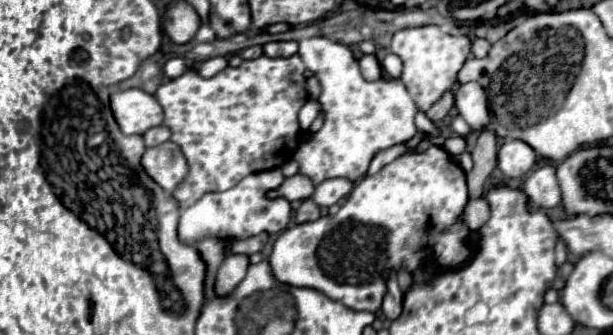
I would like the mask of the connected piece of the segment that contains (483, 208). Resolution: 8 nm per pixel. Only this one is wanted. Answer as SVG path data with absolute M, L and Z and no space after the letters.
M479 197L479 199L471 199L467 203L465 213L463 213L463 221L471 231L477 231L477 229L481 229L481 225L485 225L489 215L491 215L489 203L483 197Z

